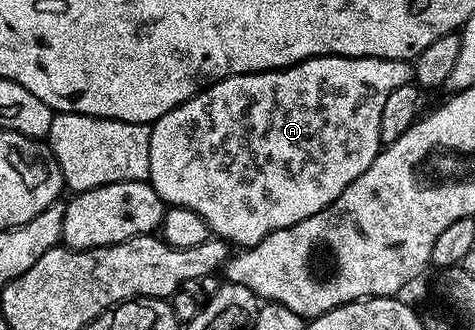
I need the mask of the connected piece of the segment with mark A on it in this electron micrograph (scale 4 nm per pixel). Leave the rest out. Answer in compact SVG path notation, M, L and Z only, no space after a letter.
M317 55L315 59L306 59L303 63L295 63L292 67L283 67L276 71L258 71L255 75L233 75L211 83L198 95L184 101L176 109L164 113L151 126L151 171L148 182L154 188L163 203L171 207L187 207L192 213L200 213L204 221L217 238L225 239L239 248L254 247L264 237L274 231L296 225L316 213L320 213L328 205L372 165L383 146L380 137L380 116L384 114L384 105L388 101L388 93L392 89L403 87L414 77L413 66L404 59L349 59L346 55Z

